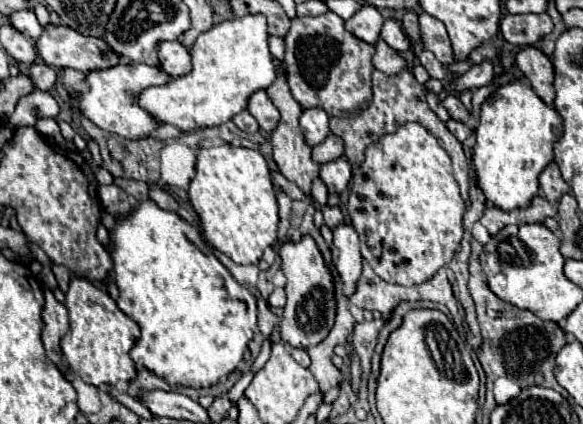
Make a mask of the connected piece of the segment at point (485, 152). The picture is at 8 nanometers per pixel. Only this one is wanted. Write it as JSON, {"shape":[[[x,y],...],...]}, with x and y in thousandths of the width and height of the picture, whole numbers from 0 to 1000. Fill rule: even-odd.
{"shape":[[[883,186],[870,200],[859,200],[828,248],[822,267],[822,300],[815,304],[815,347],[811,347],[811,389],[818,408],[822,441],[828,460],[859,493],[887,493],[904,488],[907,474],[925,450],[925,408],[949,380],[949,337],[952,337],[952,304],[966,304],[962,271],[952,252],[938,248],[921,219],[894,186]]]}

